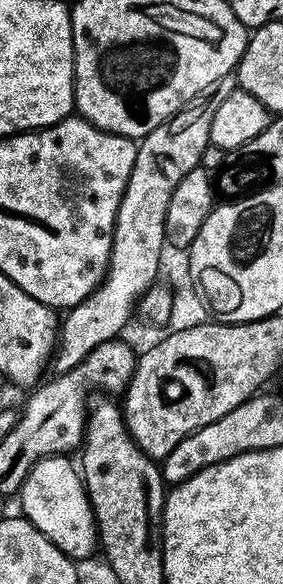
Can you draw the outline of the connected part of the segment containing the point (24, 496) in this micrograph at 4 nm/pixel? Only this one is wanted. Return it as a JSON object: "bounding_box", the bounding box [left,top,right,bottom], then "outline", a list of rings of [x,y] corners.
{"bounding_box":[18,454,98,562],"outline":[[[64,454],[47,456],[28,471],[18,493],[19,511],[51,544],[58,546],[62,554],[77,562],[91,557],[97,551],[98,533],[88,491],[84,488],[77,465],[73,461],[71,464],[68,459]]]}

